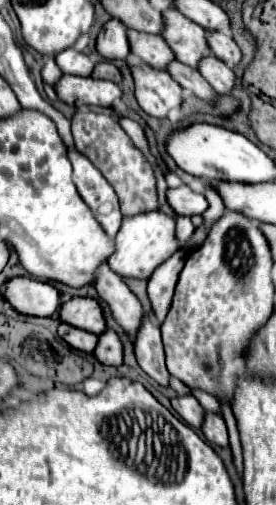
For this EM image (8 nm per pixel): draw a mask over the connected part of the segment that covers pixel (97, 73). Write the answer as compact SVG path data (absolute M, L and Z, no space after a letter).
M101 61L95 65L93 73L91 73L95 79L111 79L113 83L121 83L121 71L109 63L109 61Z

